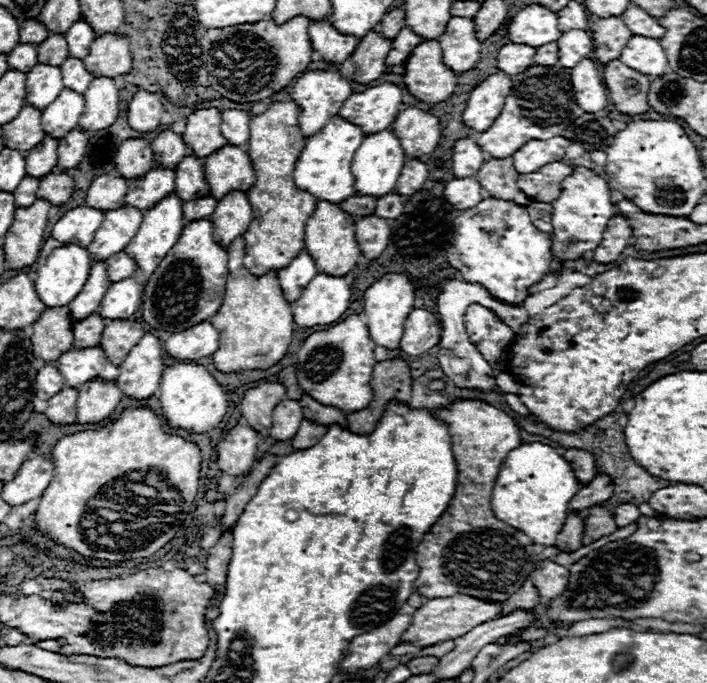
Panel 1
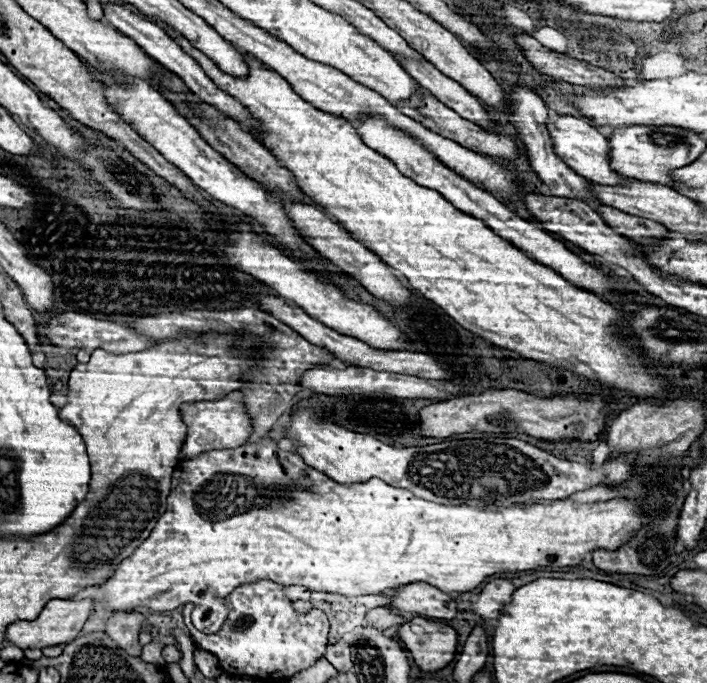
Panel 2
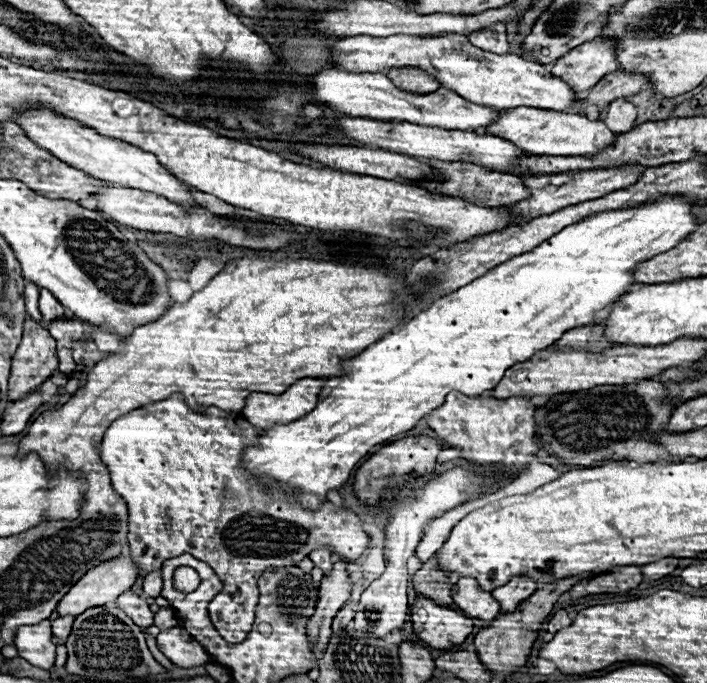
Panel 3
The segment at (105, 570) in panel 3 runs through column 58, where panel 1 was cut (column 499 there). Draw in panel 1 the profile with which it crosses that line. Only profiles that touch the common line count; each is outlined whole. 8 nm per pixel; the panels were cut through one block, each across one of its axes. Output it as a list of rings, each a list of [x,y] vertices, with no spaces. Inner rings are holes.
[[[456,594],[452,598],[434,598],[428,600],[422,608],[418,608],[414,612],[414,620],[408,626],[408,630],[404,632],[402,640],[424,648],[424,646],[432,646],[456,636],[462,636],[464,632],[472,630],[476,624],[482,624],[484,620],[494,620],[498,614],[502,612],[502,604],[500,602],[486,602],[474,596],[466,596],[466,594]]]

